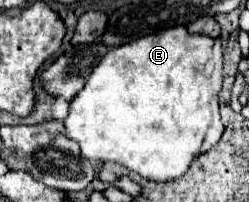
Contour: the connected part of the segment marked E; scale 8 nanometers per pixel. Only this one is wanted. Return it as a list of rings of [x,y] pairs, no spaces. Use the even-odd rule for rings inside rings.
[[[177,25],[177,27],[169,27],[163,31],[157,31],[155,35],[145,35],[137,41],[119,45],[115,49],[111,49],[101,63],[95,67],[95,71],[91,73],[91,77],[87,79],[85,87],[75,95],[75,99],[71,101],[71,111],[65,119],[65,135],[73,141],[77,141],[81,145],[81,153],[89,159],[89,161],[115,161],[121,163],[123,167],[127,167],[133,173],[139,173],[147,179],[155,179],[155,181],[167,181],[167,179],[177,179],[177,175],[183,175],[189,167],[189,163],[209,151],[215,143],[219,143],[221,133],[223,133],[223,123],[219,117],[219,91],[221,91],[221,83],[223,83],[223,51],[221,51],[221,43],[219,39],[213,39],[209,35],[203,33],[189,33],[185,26]]]

